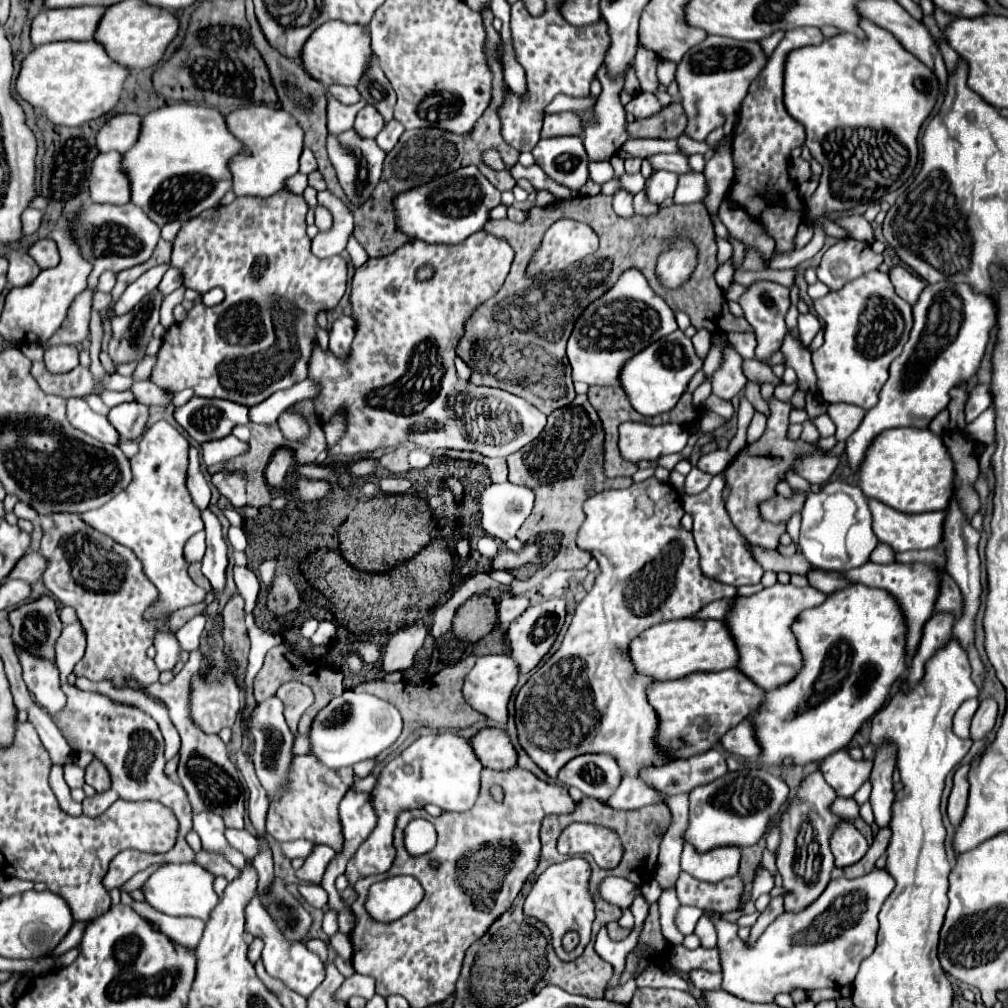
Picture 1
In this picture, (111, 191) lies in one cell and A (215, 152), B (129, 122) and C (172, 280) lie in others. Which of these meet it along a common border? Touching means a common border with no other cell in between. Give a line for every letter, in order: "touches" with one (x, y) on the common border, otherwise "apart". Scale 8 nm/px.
A: touches (126, 177)
B: touches (110, 151)
C: apart

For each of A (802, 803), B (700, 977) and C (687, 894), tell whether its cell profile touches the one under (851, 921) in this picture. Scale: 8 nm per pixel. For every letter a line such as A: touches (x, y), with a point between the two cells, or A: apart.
A: touches (812, 901)
B: touches (722, 979)
C: touches (713, 911)

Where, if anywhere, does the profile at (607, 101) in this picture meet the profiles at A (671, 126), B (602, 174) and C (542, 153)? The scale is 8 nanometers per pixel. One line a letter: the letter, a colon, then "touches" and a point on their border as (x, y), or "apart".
A: touches (626, 130)
B: touches (599, 160)
C: touches (585, 148)

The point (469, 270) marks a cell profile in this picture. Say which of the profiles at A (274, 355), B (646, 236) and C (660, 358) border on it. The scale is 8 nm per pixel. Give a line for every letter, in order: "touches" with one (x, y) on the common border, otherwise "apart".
A: touches (309, 358)
B: touches (499, 288)
C: apart

